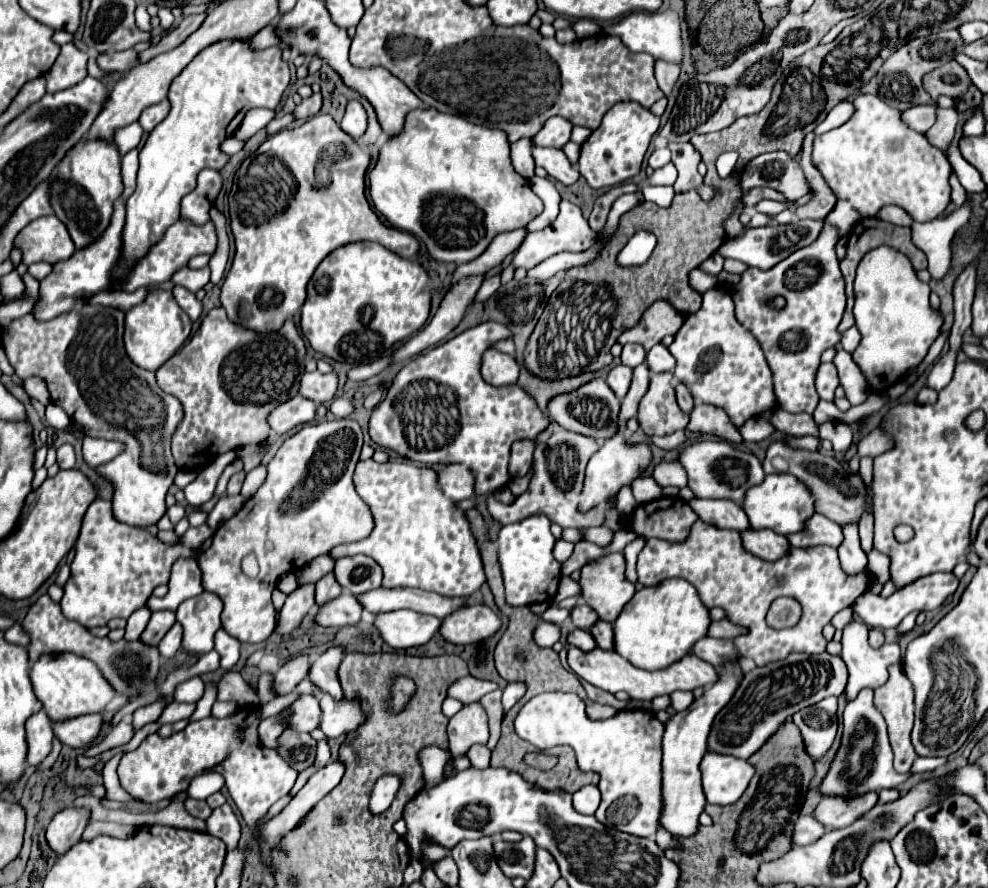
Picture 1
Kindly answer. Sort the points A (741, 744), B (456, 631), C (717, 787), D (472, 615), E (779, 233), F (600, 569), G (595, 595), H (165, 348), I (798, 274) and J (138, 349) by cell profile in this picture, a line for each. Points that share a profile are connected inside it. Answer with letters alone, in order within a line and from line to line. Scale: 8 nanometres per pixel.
A
B D
C
E
F G
H J
I

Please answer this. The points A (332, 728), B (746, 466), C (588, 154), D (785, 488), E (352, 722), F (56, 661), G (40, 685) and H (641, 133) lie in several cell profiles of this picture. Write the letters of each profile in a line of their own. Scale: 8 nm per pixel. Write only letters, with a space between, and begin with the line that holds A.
A E
B
C H
D
F G

